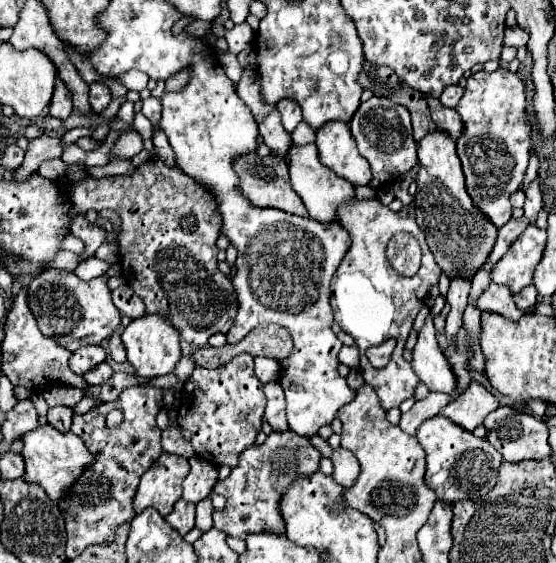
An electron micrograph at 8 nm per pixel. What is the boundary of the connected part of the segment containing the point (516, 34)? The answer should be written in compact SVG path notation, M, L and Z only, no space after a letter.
M516 25L516 27L506 27L504 45L510 45L510 47L524 47L526 43L528 43L526 31L522 31L518 25Z

